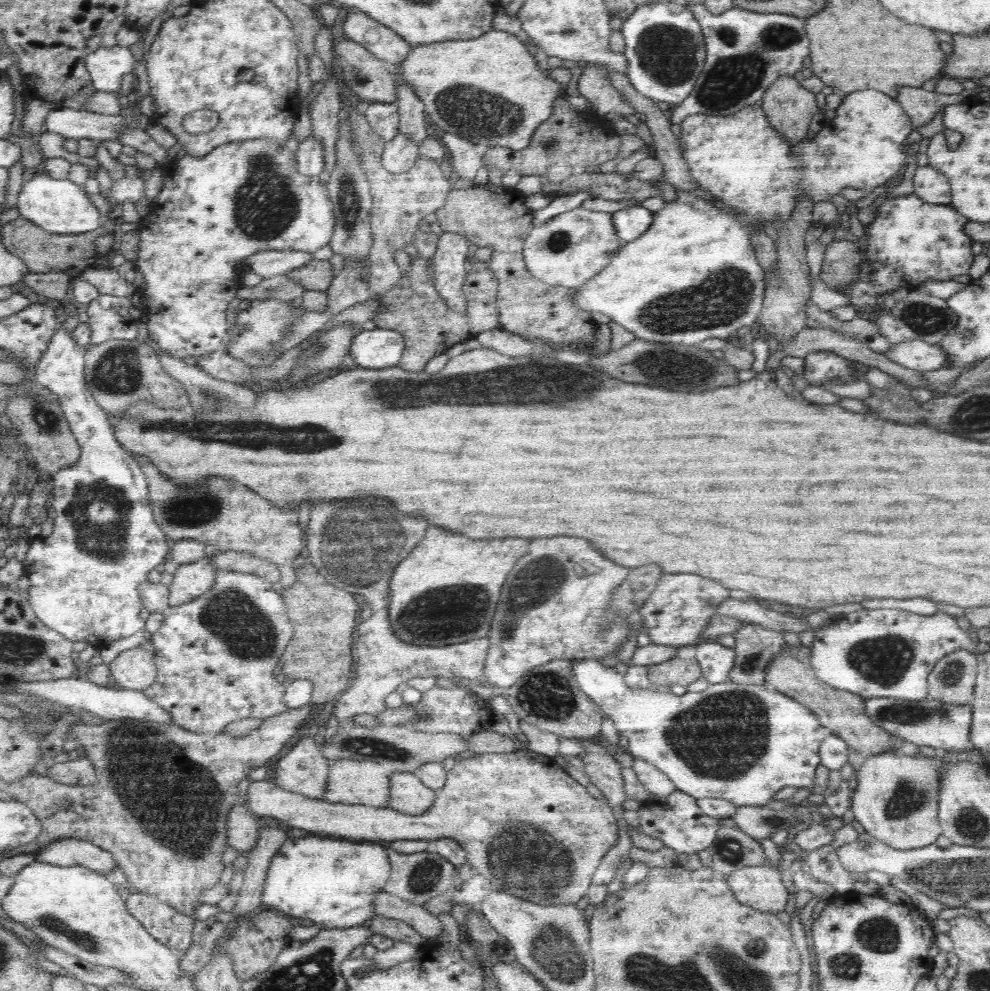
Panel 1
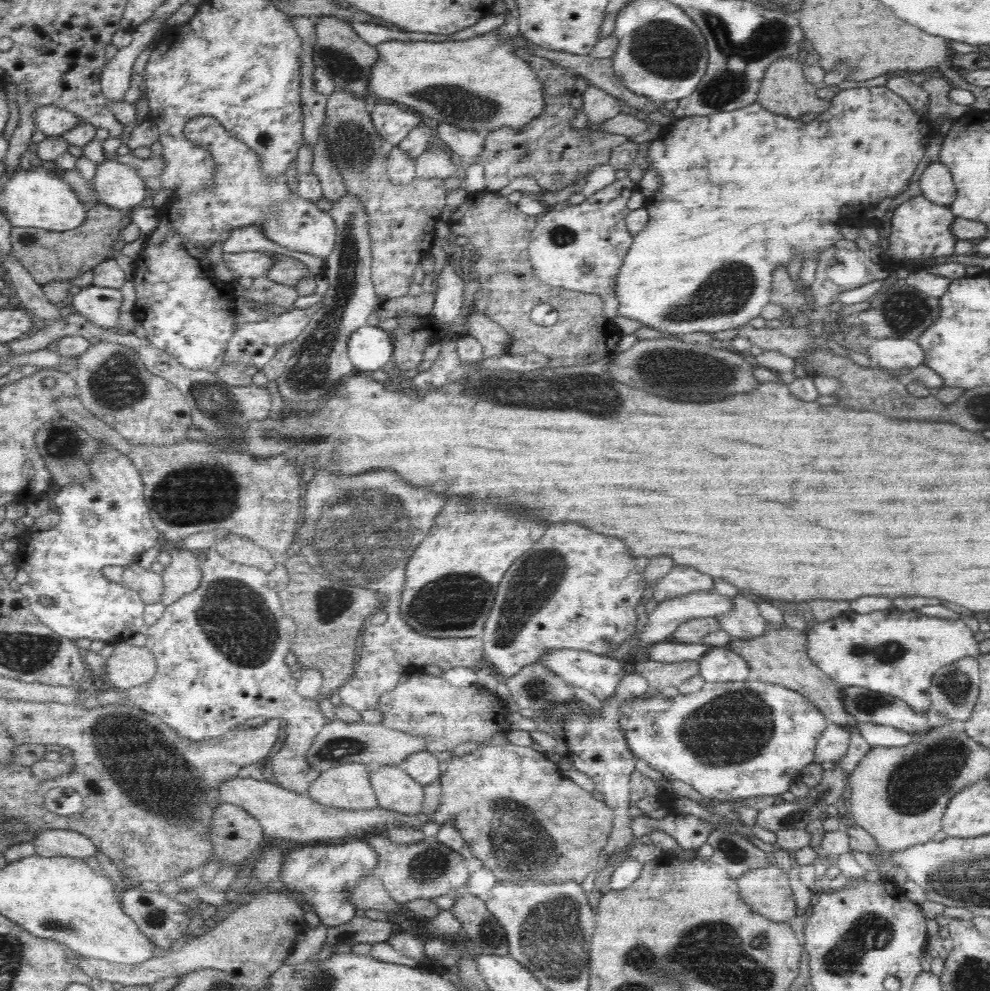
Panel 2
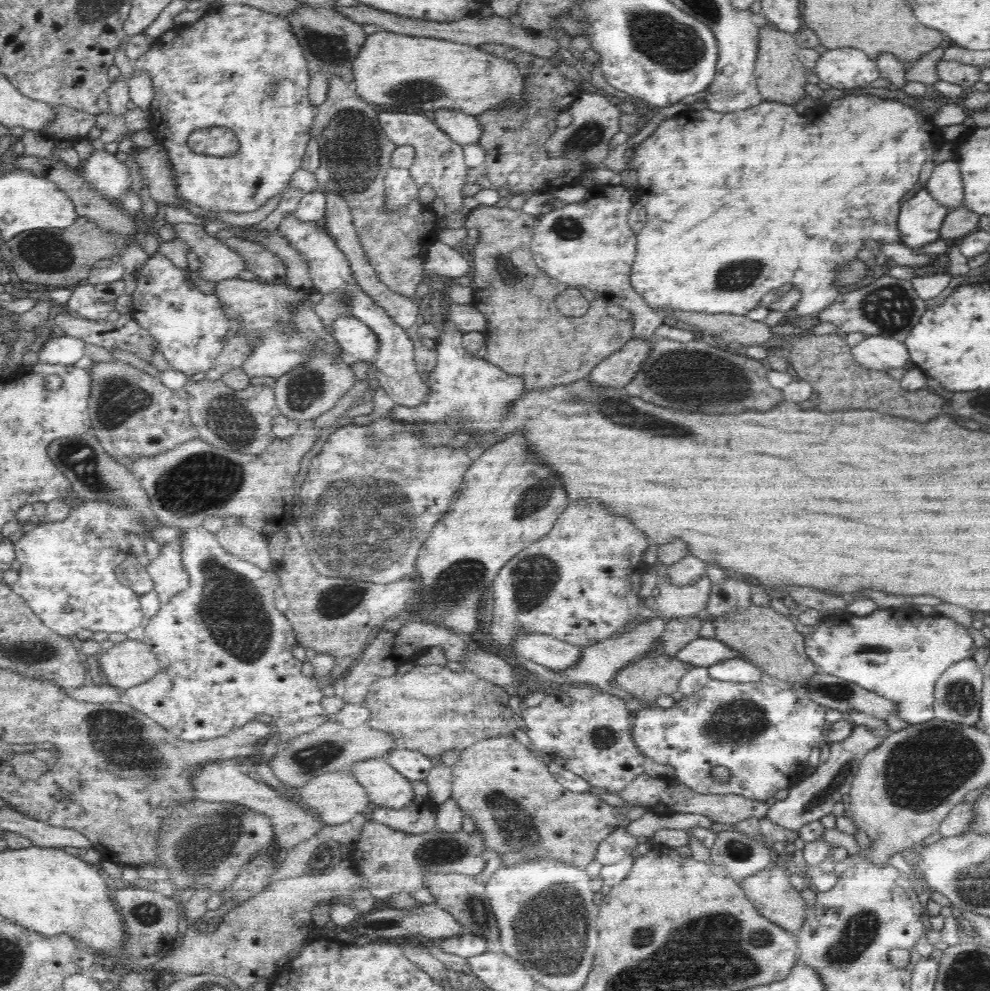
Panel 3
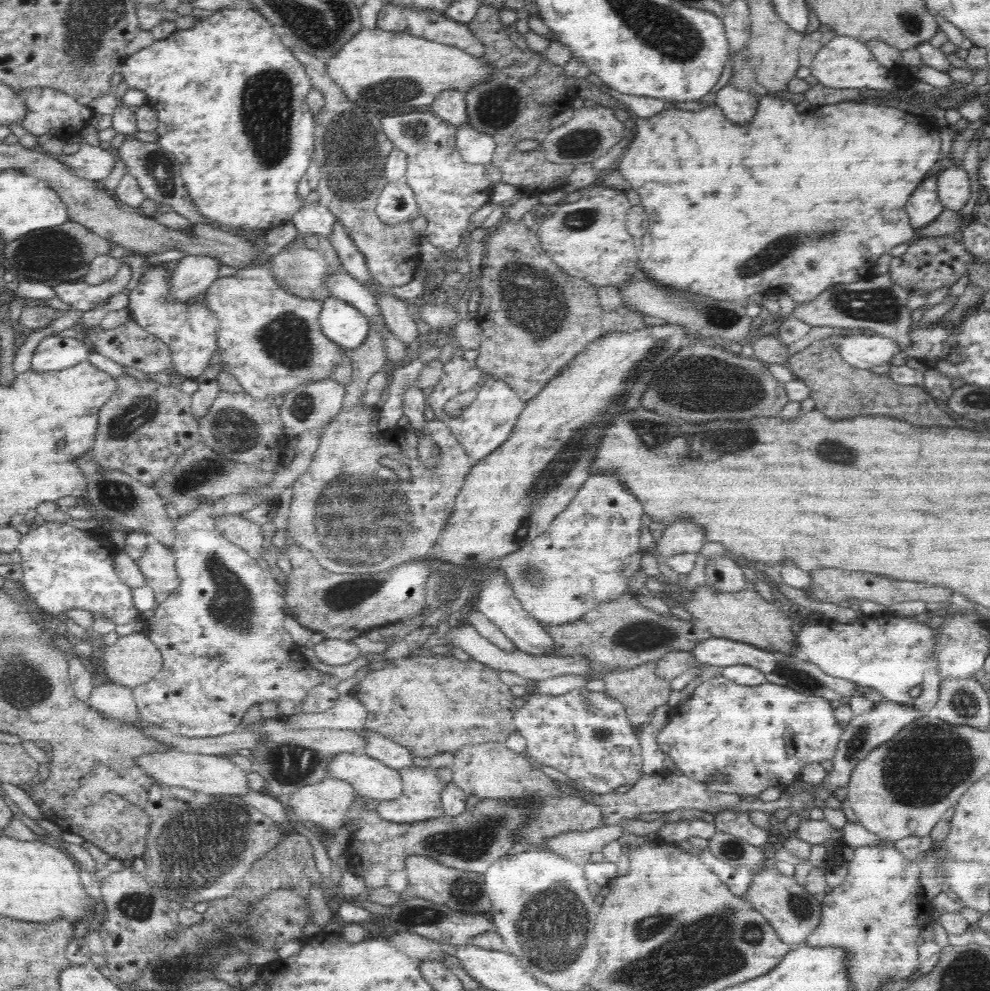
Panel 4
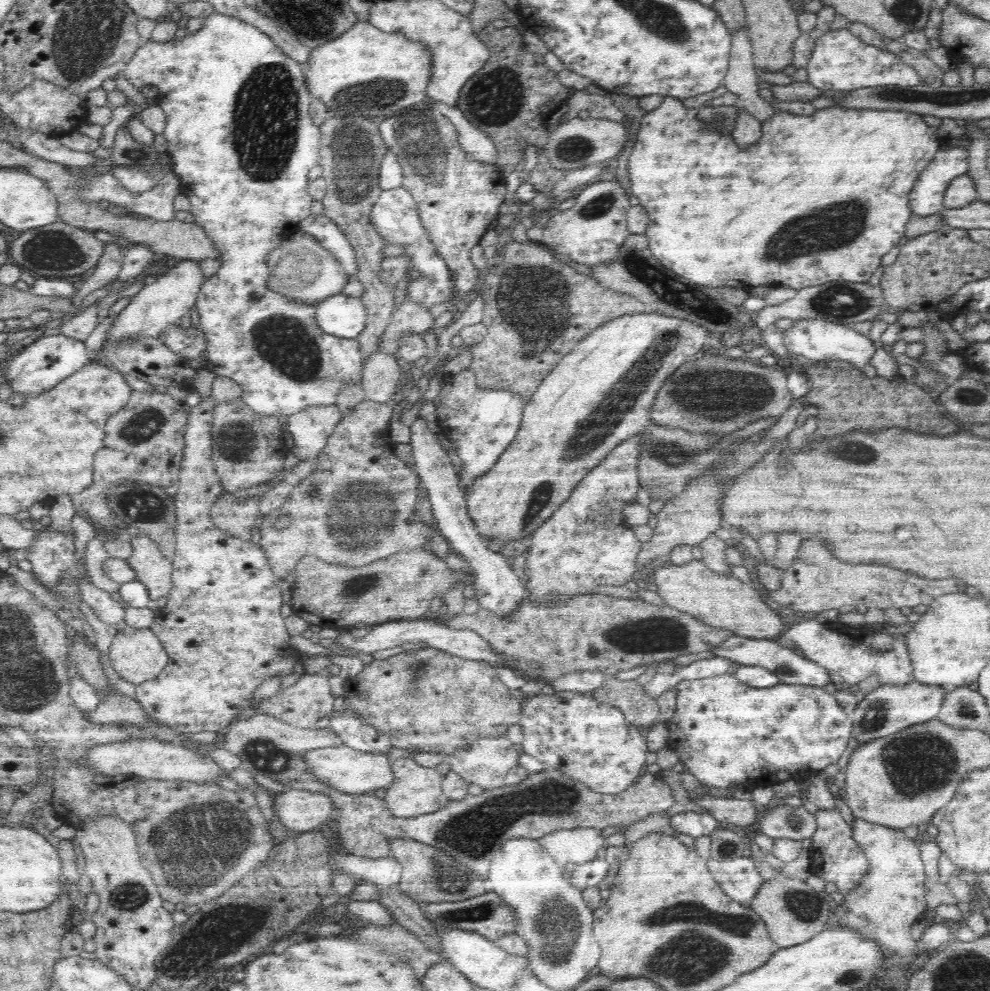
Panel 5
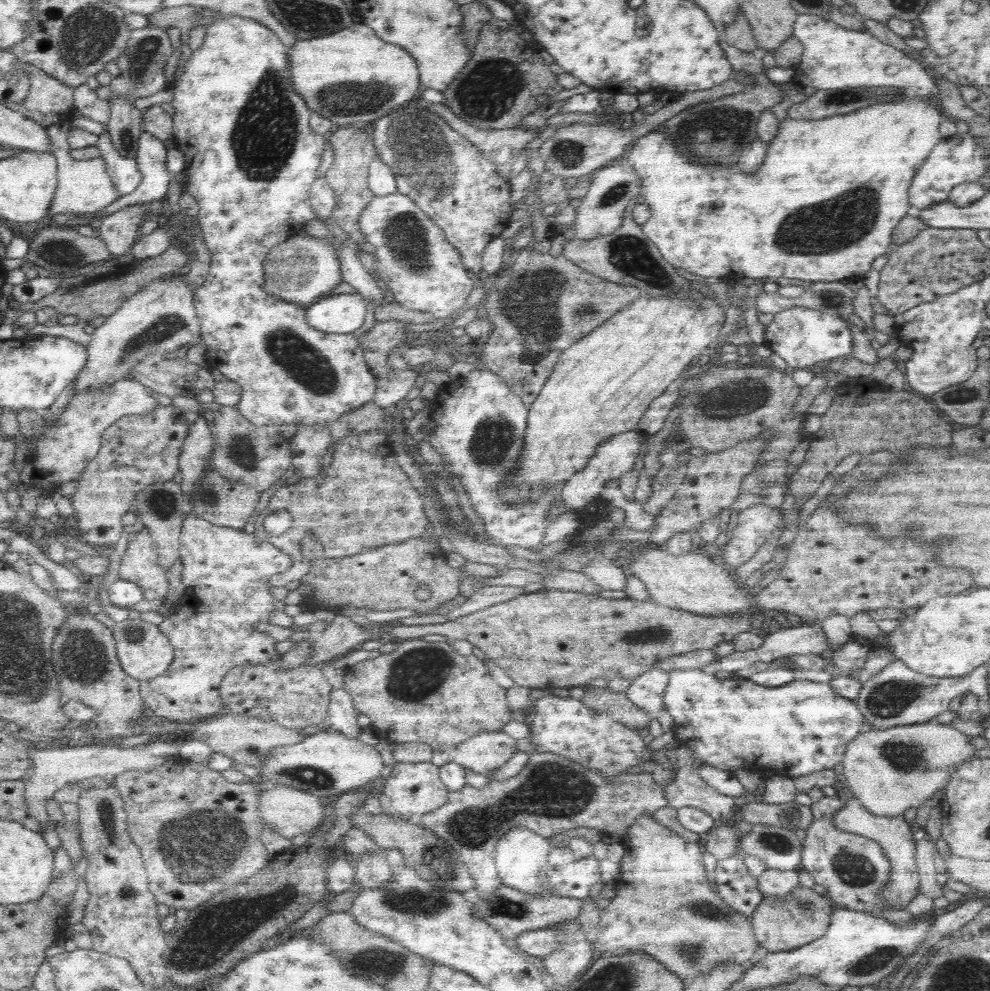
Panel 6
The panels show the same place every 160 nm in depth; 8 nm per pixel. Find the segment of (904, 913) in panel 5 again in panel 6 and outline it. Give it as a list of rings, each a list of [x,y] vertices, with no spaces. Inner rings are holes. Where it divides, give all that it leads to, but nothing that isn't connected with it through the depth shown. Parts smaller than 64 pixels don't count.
[[[852,797],[844,803],[845,805],[833,814],[833,825],[838,830],[859,834],[878,842],[882,847],[882,853],[890,859],[891,863],[890,880],[882,888],[882,895],[886,897],[888,907],[894,907],[894,910],[906,909],[908,903],[920,891],[920,877],[915,861],[917,842],[911,833],[914,825],[906,823],[903,815],[891,817],[874,815],[864,808],[860,799],[856,799],[856,797]]]

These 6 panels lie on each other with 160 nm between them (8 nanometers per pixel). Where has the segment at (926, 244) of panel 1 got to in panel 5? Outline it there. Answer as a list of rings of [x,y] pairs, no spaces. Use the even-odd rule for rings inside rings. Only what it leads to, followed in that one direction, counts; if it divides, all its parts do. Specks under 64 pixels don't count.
[[[848,29],[829,30],[815,41],[812,56],[805,69],[807,81],[823,90],[837,93],[857,88],[888,85],[916,86],[922,81],[915,69],[909,68],[900,57],[888,49],[862,42]],[[670,96],[664,98],[659,108],[639,119],[641,126],[638,140],[632,147],[628,170],[632,194],[640,199],[640,203],[632,205],[627,210],[628,231],[630,234],[645,234],[649,241],[650,251],[664,266],[670,268],[670,272],[692,280],[696,284],[712,288],[728,286],[728,288],[749,290],[754,286],[790,286],[790,288],[800,290],[835,280],[868,282],[870,276],[880,266],[881,256],[905,241],[906,223],[912,213],[925,217],[944,209],[944,194],[950,182],[969,172],[969,154],[968,150],[962,146],[948,150],[940,149],[937,128],[928,126],[922,120],[922,115],[902,111],[892,112],[892,110],[854,110],[854,114],[856,114],[856,120],[852,120],[850,110],[840,110],[840,107],[834,106],[819,110],[813,116],[800,116],[775,110],[773,118],[762,122],[762,140],[750,150],[742,152],[732,142],[732,138],[708,132],[708,127],[702,121],[698,121],[698,110],[685,108],[678,98]],[[690,220],[692,220],[692,228],[686,232],[686,222]]]

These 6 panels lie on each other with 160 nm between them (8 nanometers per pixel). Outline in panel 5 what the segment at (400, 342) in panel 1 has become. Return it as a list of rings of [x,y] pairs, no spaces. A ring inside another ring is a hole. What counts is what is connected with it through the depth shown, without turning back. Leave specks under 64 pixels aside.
[[[340,293],[316,303],[316,322],[328,335],[356,339],[367,323],[366,305],[361,297]]]

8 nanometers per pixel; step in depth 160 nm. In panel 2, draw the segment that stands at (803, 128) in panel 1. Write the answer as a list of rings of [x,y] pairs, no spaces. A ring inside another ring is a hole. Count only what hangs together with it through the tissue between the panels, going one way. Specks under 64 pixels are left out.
[[[793,54],[781,56],[768,65],[761,79],[757,103],[773,114],[780,114],[798,120],[804,114],[822,114],[831,106],[828,100],[822,100],[816,94],[817,88],[814,84],[806,81],[803,73],[803,65],[799,55]]]

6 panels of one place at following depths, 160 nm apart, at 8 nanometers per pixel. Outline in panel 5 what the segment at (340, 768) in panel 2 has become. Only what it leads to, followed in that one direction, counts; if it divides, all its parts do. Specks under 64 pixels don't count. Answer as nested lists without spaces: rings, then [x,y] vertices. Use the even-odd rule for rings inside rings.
[[[302,788],[274,795],[270,812],[290,833],[302,833],[323,828],[334,808],[329,796]]]

